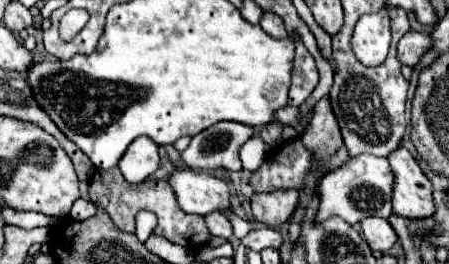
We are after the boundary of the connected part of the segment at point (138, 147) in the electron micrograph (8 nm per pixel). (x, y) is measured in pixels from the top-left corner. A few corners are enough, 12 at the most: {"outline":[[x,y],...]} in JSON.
{"outline":[[141,136],[117,166],[139,184],[157,170],[159,146]]}

